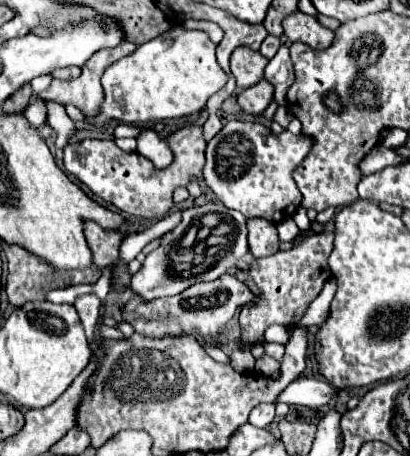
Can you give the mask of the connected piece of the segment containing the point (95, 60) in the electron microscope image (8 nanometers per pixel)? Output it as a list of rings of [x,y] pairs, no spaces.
[[[122,41],[120,45],[112,49],[96,51],[84,65],[82,75],[78,79],[70,81],[58,81],[54,79],[48,91],[44,91],[40,97],[48,101],[56,101],[62,105],[74,105],[78,107],[86,117],[96,117],[100,113],[102,101],[104,101],[104,89],[102,89],[102,73],[108,65],[116,63],[118,59],[134,53],[136,45]]]

